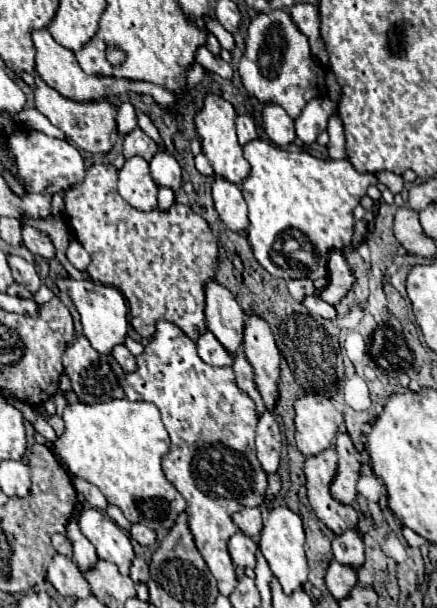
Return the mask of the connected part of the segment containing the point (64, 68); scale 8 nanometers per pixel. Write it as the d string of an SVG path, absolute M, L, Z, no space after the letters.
M38 29L32 33L32 41L36 47L36 71L38 75L52 87L56 89L60 95L68 97L68 99L76 99L76 101L90 101L90 99L102 99L108 95L120 95L124 91L134 91L134 93L150 93L156 103L167 106L174 103L179 98L179 94L168 91L166 88L152 85L152 83L144 83L144 81L128 81L128 79L116 79L116 77L102 77L102 75L86 75L74 53L66 47L62 47L60 43L56 43L52 39L52 35L46 29Z

